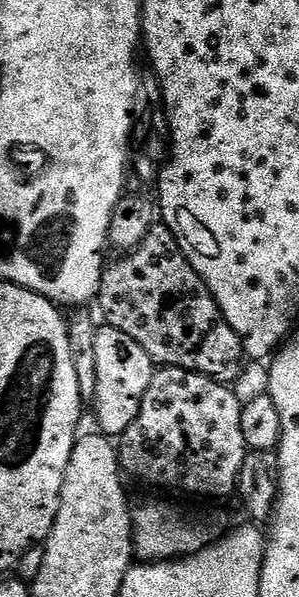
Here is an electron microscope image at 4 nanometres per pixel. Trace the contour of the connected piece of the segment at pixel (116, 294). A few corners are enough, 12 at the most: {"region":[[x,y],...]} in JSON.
{"region":[[155,225],[106,263],[106,325],[160,367],[234,384],[243,340]]}

